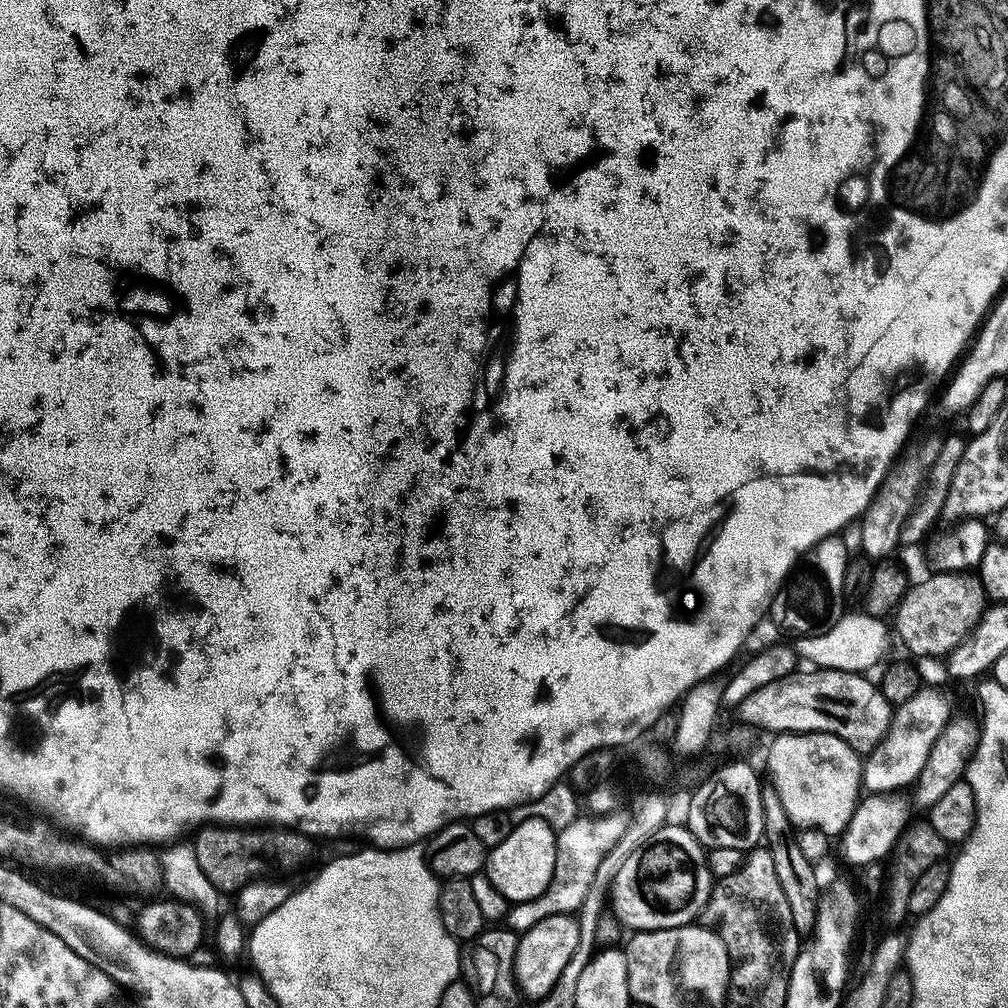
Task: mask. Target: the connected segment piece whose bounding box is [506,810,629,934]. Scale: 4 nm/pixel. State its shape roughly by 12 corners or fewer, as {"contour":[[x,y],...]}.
{"contour":[[629,813],[578,818],[556,834],[554,878],[537,900],[512,904],[519,934],[576,914]]}

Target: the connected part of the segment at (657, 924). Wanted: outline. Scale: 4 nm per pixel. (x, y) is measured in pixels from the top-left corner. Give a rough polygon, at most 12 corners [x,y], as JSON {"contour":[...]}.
{"contour":[[669,823],[634,850],[610,908],[628,930],[693,923],[714,877]]}

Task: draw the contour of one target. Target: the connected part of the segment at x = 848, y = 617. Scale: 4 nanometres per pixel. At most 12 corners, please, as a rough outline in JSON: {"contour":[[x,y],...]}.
{"contour":[[848,612],[792,649],[813,667],[862,674],[890,648],[889,625]]}

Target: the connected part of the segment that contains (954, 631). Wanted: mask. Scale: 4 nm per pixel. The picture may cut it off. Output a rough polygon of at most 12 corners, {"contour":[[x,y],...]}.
{"contour":[[979,579],[913,583],[894,613],[916,656],[947,657],[983,616]]}

